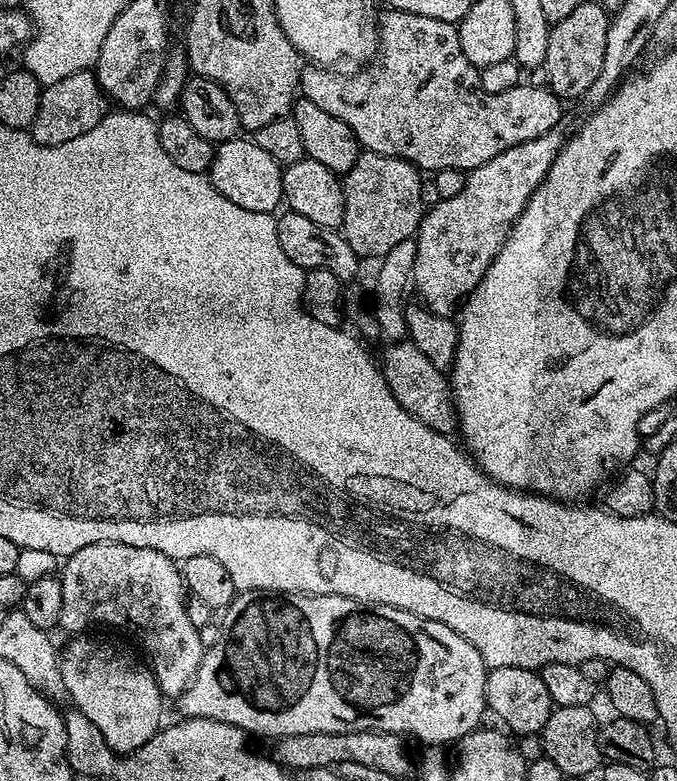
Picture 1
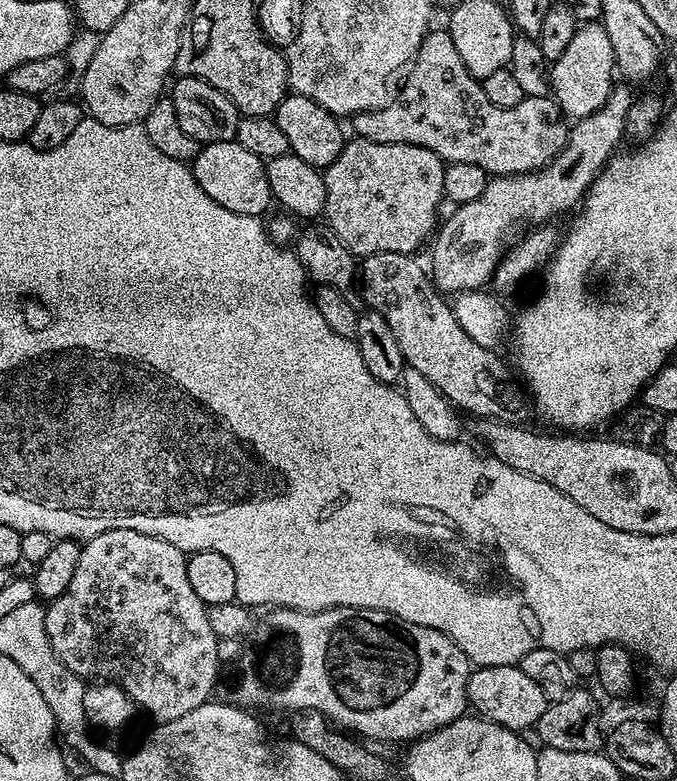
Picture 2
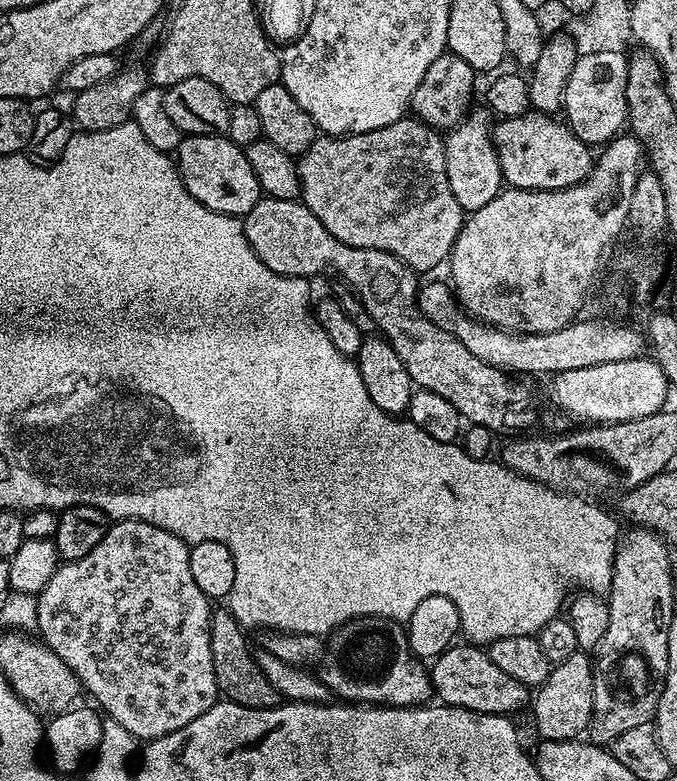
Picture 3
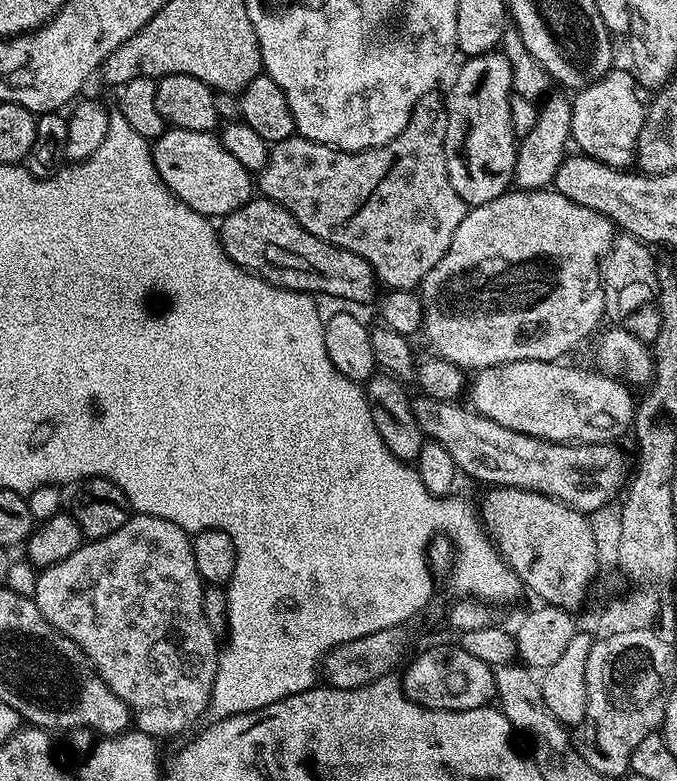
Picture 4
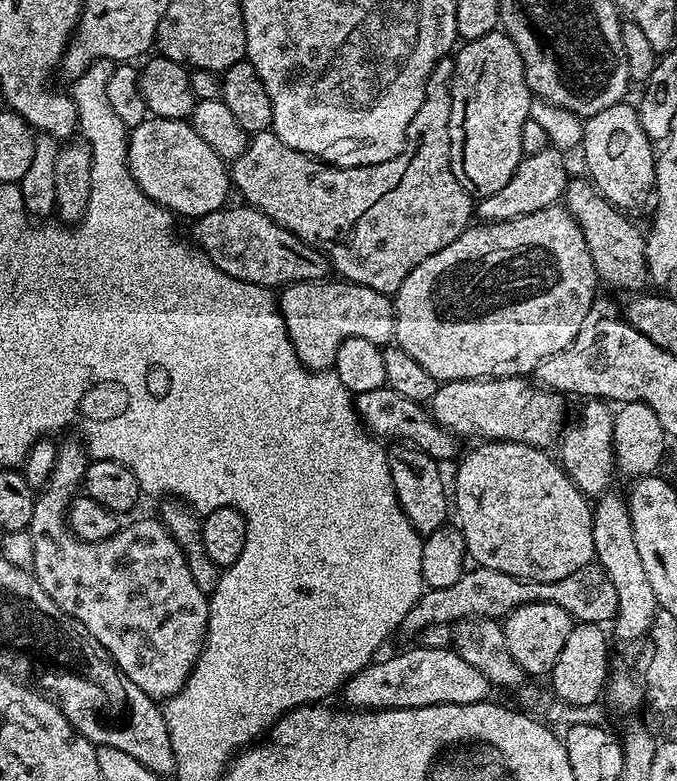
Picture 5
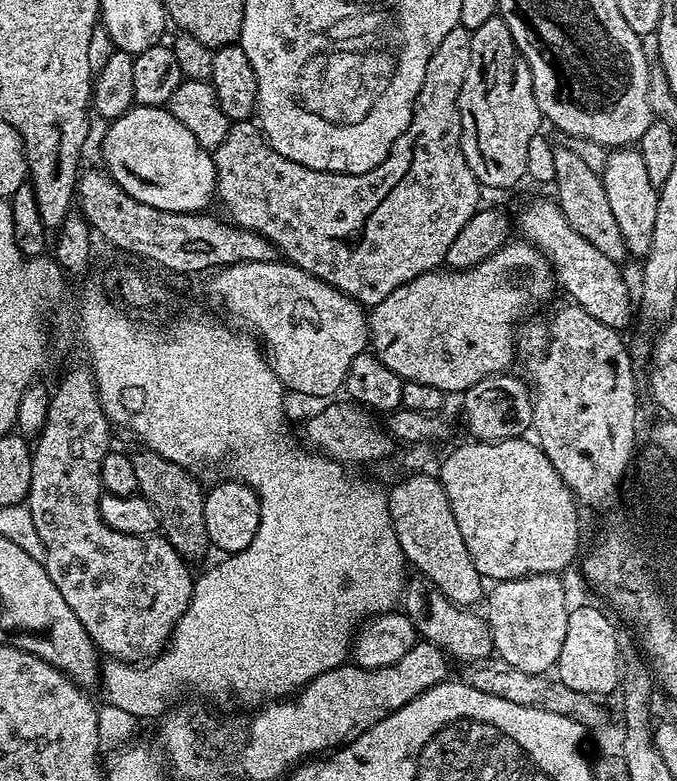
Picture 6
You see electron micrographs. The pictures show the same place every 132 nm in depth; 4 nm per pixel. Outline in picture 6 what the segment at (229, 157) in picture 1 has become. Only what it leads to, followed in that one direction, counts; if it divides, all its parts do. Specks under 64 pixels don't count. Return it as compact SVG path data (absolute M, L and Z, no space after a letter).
M133 106L129 112L111 121L104 135L103 160L108 175L116 179L116 184L122 186L126 194L158 210L204 212L207 204L216 196L216 161L213 153L201 146L198 138L194 138L194 134L190 134L190 130L186 130L186 126L182 126L182 122L178 122L178 118L174 118L174 114L164 106Z

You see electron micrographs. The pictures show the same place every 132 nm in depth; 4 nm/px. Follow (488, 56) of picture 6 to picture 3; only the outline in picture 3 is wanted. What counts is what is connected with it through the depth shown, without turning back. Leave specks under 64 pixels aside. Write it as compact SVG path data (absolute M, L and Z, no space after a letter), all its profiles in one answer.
M473 111L459 126L451 129L444 141L446 178L450 178L450 190L454 190L458 206L462 206L468 214L486 206L486 202L490 202L502 191L504 184L500 154L492 141L493 121L488 121L487 111L475 112Z

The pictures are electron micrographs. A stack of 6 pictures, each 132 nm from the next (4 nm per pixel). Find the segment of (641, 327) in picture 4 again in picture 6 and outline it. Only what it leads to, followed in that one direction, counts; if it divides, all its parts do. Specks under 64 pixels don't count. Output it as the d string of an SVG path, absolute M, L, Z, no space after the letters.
M570 146L554 147L555 188L554 200L570 226L597 250L602 250L606 258L623 261L628 256L626 238L622 238L622 229L618 227L618 222L610 211L610 198L606 198L604 177L601 173L590 170L590 165L582 162L582 158L578 158L578 154L574 154Z

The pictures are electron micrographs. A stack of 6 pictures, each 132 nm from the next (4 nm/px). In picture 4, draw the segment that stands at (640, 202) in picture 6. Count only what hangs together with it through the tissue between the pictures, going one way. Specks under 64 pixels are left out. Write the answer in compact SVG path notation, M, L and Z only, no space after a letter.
M620 66L613 67L602 79L579 89L571 97L572 140L575 147L577 144L583 155L592 156L611 168L631 169L646 111L645 101L640 101L639 94L635 75L628 70L623 72Z

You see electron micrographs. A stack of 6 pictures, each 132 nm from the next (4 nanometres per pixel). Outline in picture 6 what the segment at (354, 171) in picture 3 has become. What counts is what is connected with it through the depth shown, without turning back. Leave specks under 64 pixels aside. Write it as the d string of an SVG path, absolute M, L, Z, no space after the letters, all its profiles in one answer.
M462 27L450 30L450 34L446 34L446 38L442 38L438 50L434 50L434 54L430 54L430 63L426 65L426 78L422 82L422 90L418 90L418 98L412 111L410 126L406 126L406 130L394 142L388 157L369 172L346 174L345 172L310 170L310 166L302 166L298 162L290 162L290 158L282 158L282 154L278 154L278 150L270 147L255 119L237 120L229 123L226 138L222 138L222 146L214 149L214 159L216 161L216 196L218 200L224 203L225 210L229 212L227 215L230 217L231 223L235 224L237 228L245 228L266 237L287 263L298 265L302 270L306 270L306 274L334 286L342 294L346 294L350 299L365 306L382 302L382 298L386 298L386 294L394 294L394 290L398 290L398 286L408 284L422 274L437 271L445 263L447 250L454 243L454 238L458 238L462 226L466 226L466 222L481 207L480 192L482 193L482 186L478 182L478 178L474 178L474 170L470 170L470 166L466 166L466 158L462 154L462 146L460 145L462 126L460 125L460 111L456 101L462 90L462 82L466 82L466 69L470 67L471 41L472 32Z

